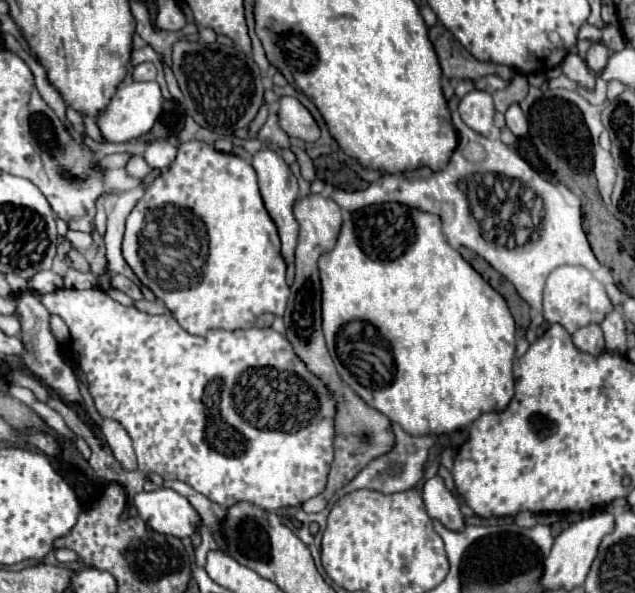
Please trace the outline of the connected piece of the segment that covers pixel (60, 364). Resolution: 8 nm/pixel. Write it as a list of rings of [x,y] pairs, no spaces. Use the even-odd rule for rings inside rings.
[[[31,293],[31,301],[17,301],[17,317],[21,321],[21,341],[25,345],[25,355],[23,355],[23,363],[25,367],[35,375],[39,377],[47,387],[51,387],[57,395],[61,395],[63,399],[67,401],[73,401],[73,403],[81,403],[81,395],[79,395],[79,387],[77,387],[77,377],[75,373],[71,371],[69,365],[65,365],[65,361],[61,359],[59,355],[59,345],[51,333],[51,327],[49,327],[49,311],[41,305],[39,297],[35,297]]]

